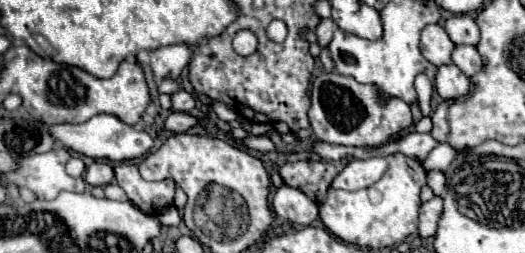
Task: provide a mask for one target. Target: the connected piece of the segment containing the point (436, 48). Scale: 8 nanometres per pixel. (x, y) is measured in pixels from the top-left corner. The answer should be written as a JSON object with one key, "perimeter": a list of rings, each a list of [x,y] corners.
{"perimeter":[[[426,25],[422,31],[420,51],[432,65],[446,65],[452,63],[450,53],[454,49],[454,43],[450,41],[448,33],[442,29],[442,25]]]}

